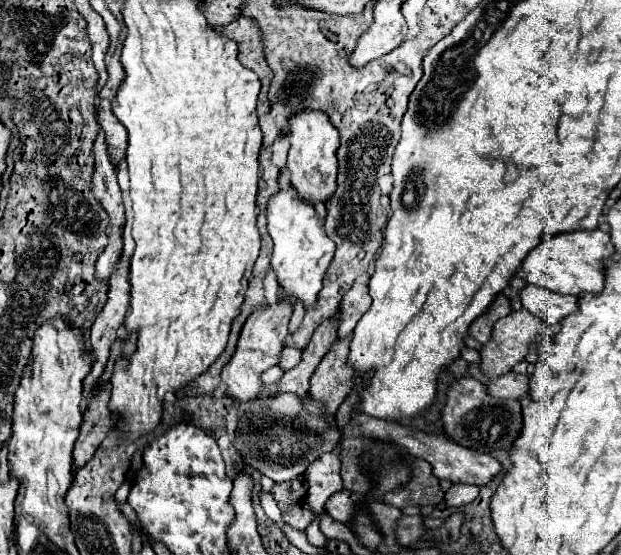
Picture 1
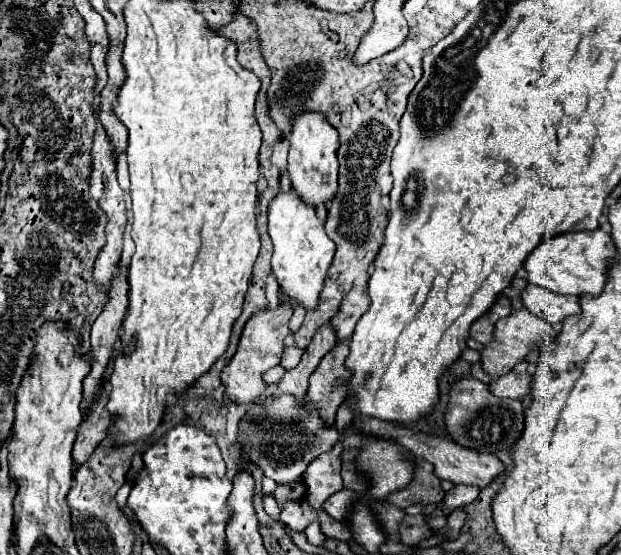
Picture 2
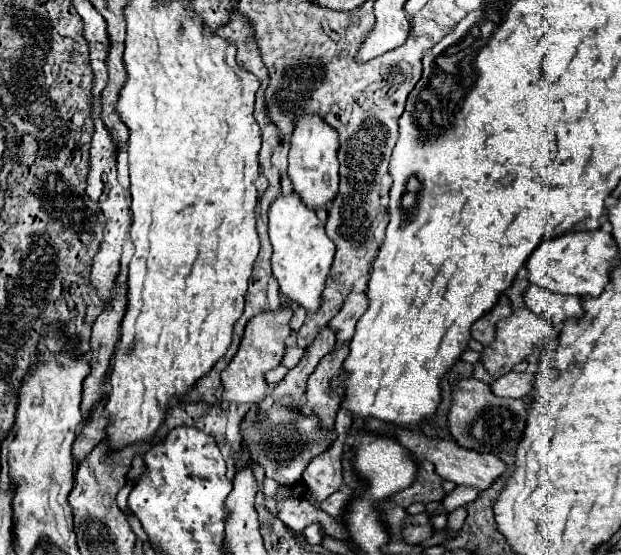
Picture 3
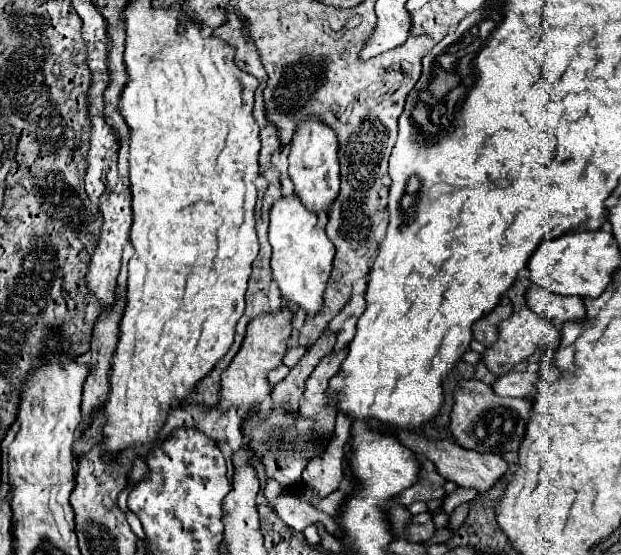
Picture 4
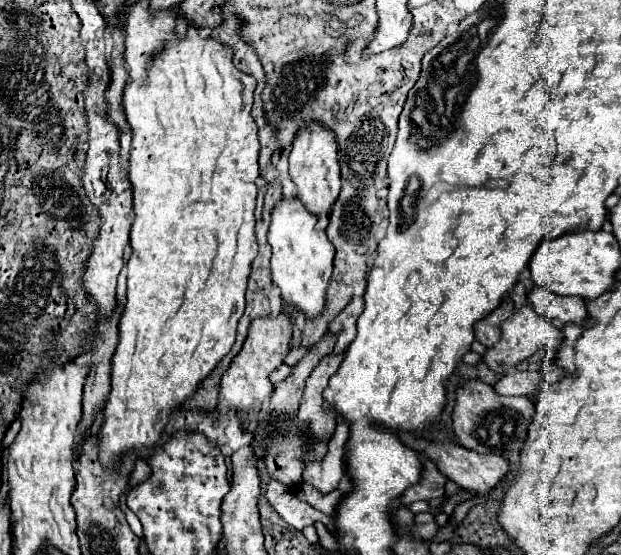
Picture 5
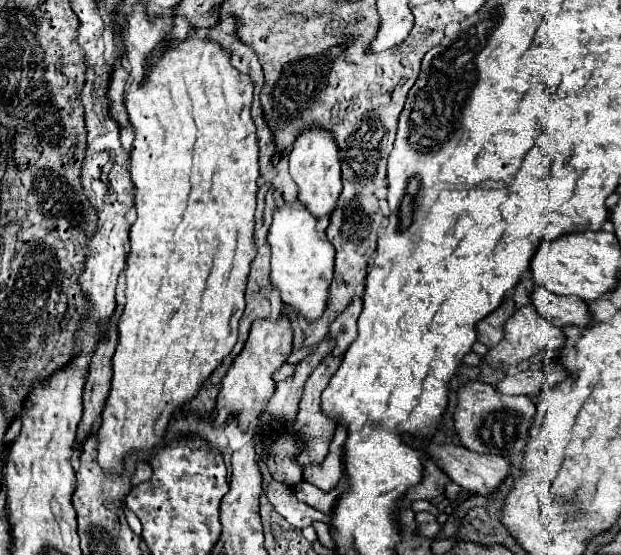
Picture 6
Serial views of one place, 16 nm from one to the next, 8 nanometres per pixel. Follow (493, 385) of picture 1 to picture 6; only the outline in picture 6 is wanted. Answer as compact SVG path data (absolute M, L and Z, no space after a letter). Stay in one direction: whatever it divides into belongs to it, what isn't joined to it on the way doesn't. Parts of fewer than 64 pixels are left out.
M526 370L526 372L510 372L504 380L500 380L496 384L496 390L500 390L500 394L510 394L510 396L532 396L538 394L542 388L542 384L546 382L548 372L546 370Z

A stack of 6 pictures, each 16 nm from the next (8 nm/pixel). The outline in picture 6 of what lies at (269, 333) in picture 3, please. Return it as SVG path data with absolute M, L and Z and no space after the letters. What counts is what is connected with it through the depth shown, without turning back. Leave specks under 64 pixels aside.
M280 314L278 320L264 318L252 322L242 352L234 358L232 366L222 378L222 388L216 404L216 422L224 422L230 416L230 412L234 412L240 422L240 430L248 432L250 422L258 418L258 414L264 410L264 402L270 400L270 396L274 394L276 384L272 380L272 374L286 362L290 350L292 350L292 324L286 314Z

